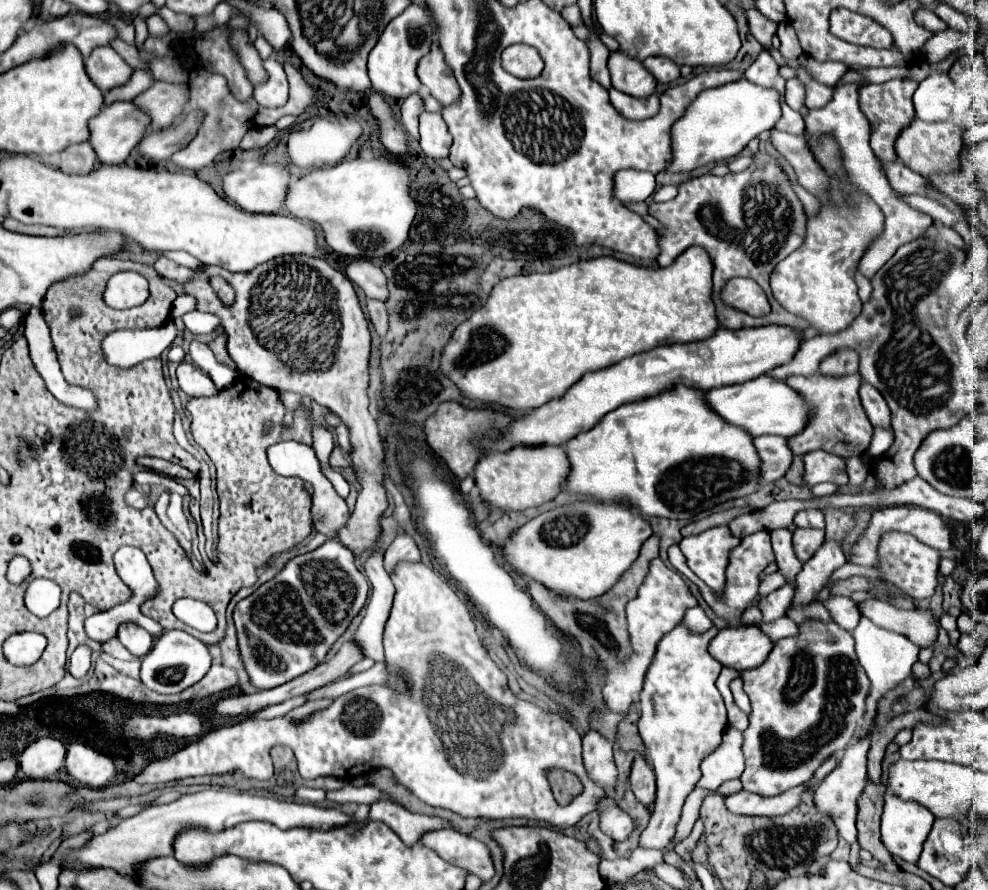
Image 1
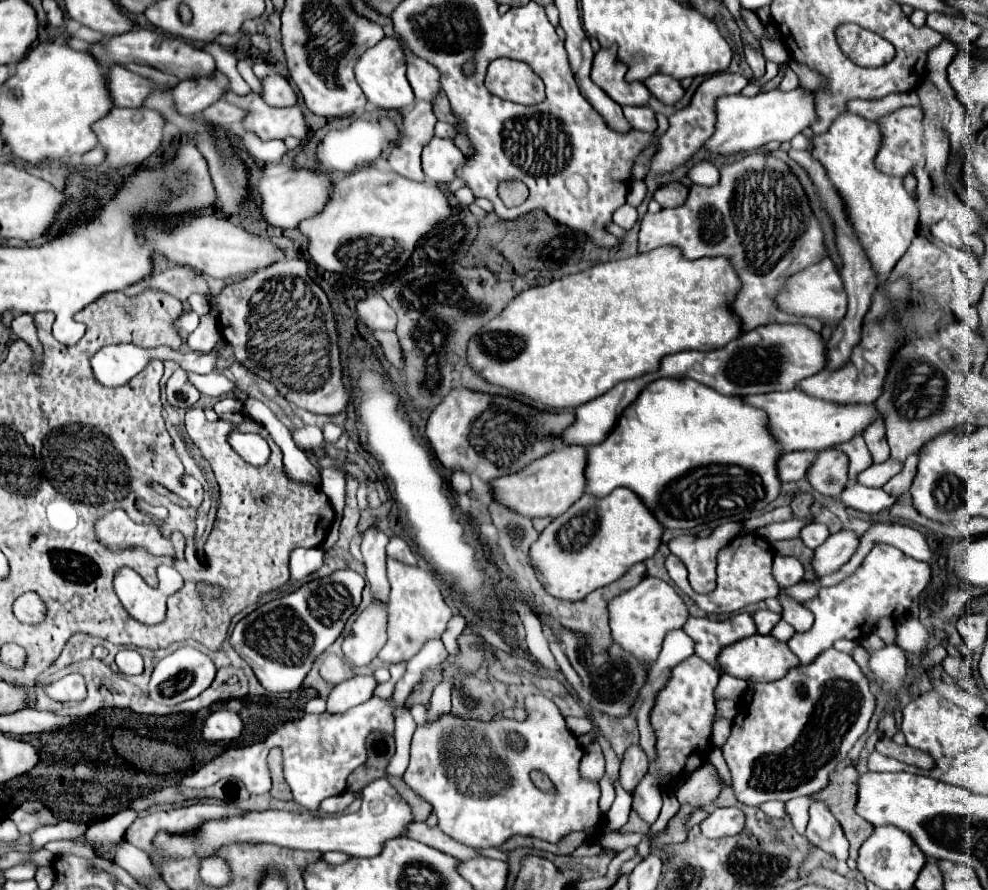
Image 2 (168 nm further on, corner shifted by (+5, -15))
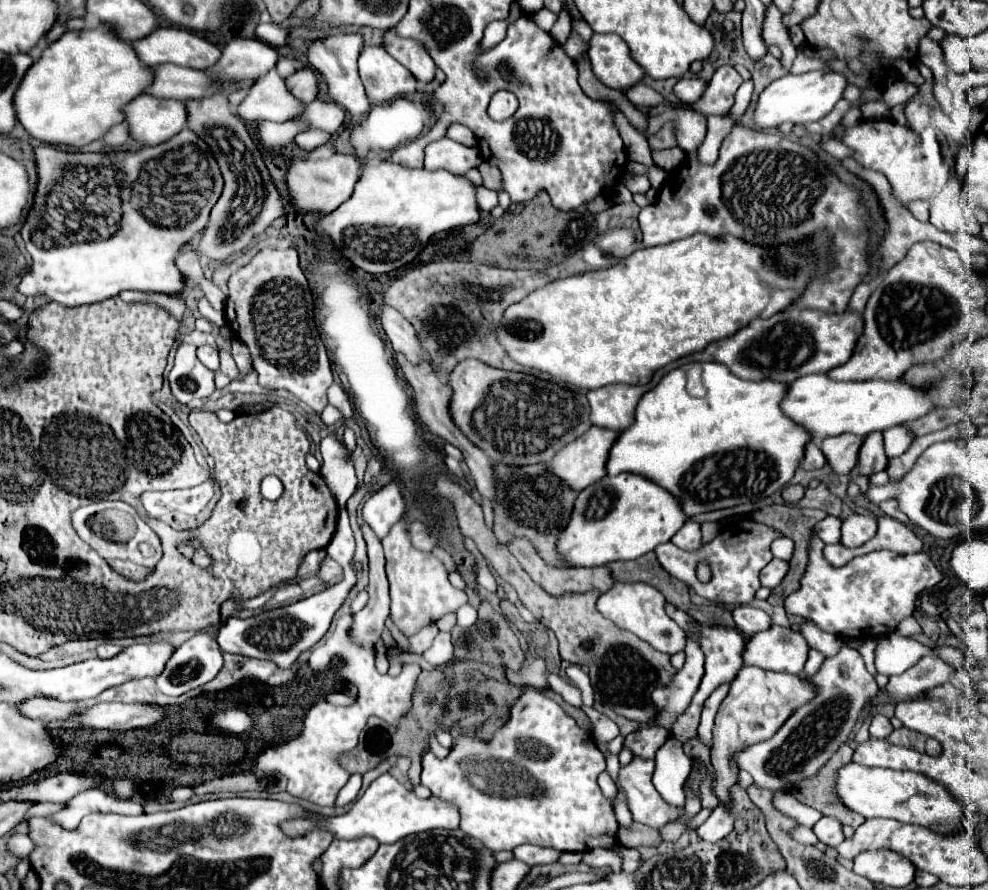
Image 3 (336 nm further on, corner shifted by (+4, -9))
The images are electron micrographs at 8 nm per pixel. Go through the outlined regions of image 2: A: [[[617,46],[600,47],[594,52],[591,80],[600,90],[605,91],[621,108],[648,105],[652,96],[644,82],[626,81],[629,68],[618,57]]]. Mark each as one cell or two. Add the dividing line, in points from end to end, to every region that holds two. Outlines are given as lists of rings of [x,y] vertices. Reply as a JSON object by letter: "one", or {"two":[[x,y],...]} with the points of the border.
{"A":"one"}

